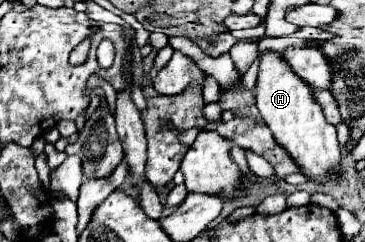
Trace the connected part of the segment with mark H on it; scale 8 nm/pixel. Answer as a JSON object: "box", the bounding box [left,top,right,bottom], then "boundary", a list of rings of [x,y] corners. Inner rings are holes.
{"box":[255,53,341,183],"boundary":[[[265,53],[259,57],[261,69],[255,85],[257,109],[271,129],[279,147],[283,147],[289,157],[297,163],[301,173],[313,183],[327,183],[329,179],[341,173],[341,149],[337,143],[335,127],[325,121],[319,103],[313,99],[313,91],[307,83],[303,83],[283,61],[279,53]]]}

